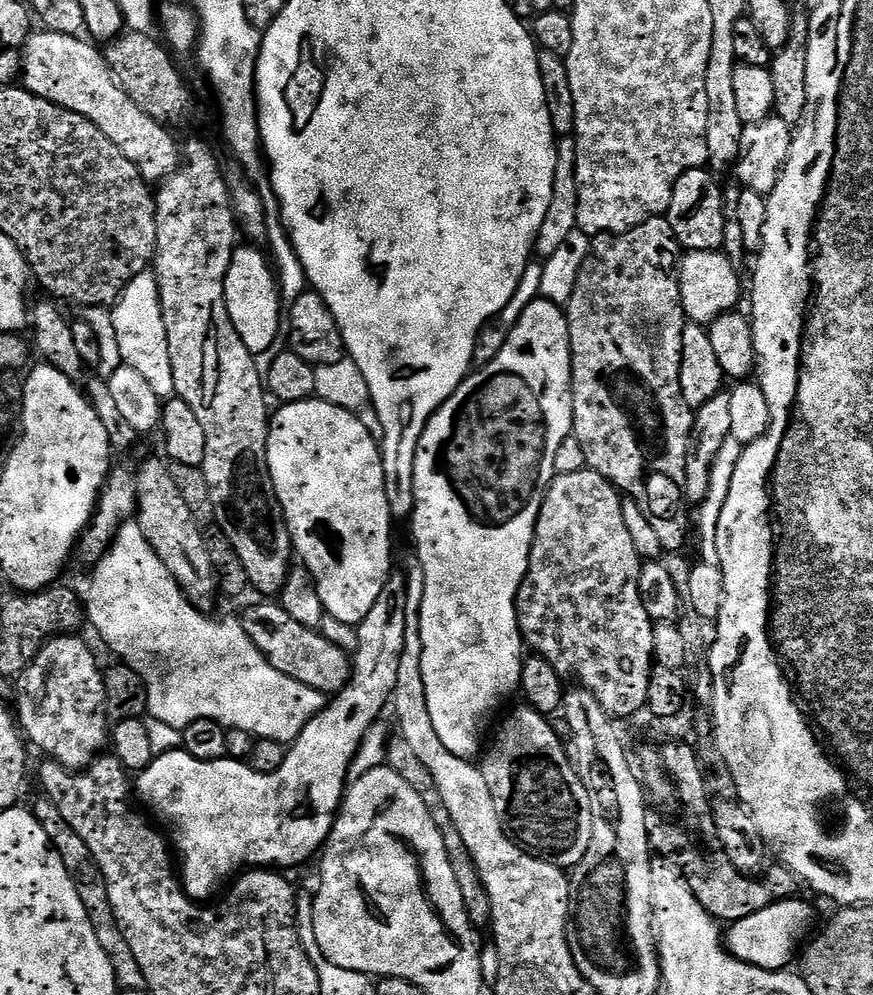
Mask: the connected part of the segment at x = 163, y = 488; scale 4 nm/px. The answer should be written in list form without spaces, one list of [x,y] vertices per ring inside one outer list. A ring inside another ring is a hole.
[[[152,458],[139,472],[137,471],[136,489],[137,489],[137,515],[136,522],[140,529],[143,530],[144,537],[151,542],[151,546],[162,558],[162,562],[167,569],[171,571],[172,576],[179,582],[180,587],[184,591],[184,595],[191,601],[200,611],[211,611],[220,590],[219,573],[216,570],[213,560],[209,554],[207,537],[203,533],[197,519],[195,509],[191,508],[186,502],[184,492],[177,483],[175,475],[166,468],[167,463]]]

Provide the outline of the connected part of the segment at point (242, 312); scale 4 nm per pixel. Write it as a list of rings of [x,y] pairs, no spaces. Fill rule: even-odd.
[[[256,246],[247,247],[237,247],[232,259],[226,276],[226,306],[244,345],[253,354],[271,353],[280,336],[280,288],[267,258],[260,253],[263,251]]]

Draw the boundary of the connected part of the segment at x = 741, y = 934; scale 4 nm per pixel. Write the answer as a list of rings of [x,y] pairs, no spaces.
[[[774,900],[750,918],[731,923],[726,932],[726,947],[732,956],[750,965],[756,965],[768,972],[785,971],[796,950],[803,945],[802,940],[809,934],[814,924],[814,910],[802,900]]]

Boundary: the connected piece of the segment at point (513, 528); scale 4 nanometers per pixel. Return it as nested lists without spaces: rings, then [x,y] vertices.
[[[537,298],[534,302],[530,302],[530,306],[526,306],[522,318],[518,318],[518,322],[509,327],[508,337],[506,338],[505,345],[502,346],[501,353],[484,367],[477,367],[475,371],[465,376],[464,381],[457,386],[455,394],[452,395],[451,398],[433,414],[433,416],[430,417],[426,430],[420,439],[420,445],[416,451],[416,461],[414,462],[414,494],[416,495],[416,507],[412,510],[410,523],[412,523],[412,536],[416,539],[416,556],[420,559],[417,560],[418,566],[424,571],[424,593],[422,594],[420,617],[418,619],[420,637],[422,638],[422,646],[424,647],[421,658],[422,676],[425,682],[429,710],[431,716],[433,716],[435,728],[437,729],[440,738],[442,738],[442,743],[445,744],[446,748],[448,748],[452,754],[469,762],[475,761],[477,759],[475,757],[476,755],[478,755],[477,757],[481,755],[480,743],[484,740],[484,731],[488,728],[488,719],[499,710],[500,703],[502,703],[507,696],[512,696],[515,692],[517,695],[518,689],[520,688],[520,675],[524,669],[524,662],[526,659],[526,645],[524,643],[524,633],[520,631],[520,615],[516,612],[516,599],[520,596],[520,587],[524,584],[524,579],[528,573],[528,563],[530,562],[530,554],[532,553],[532,543],[536,537],[536,523],[538,522],[540,511],[544,505],[544,496],[547,494],[548,488],[551,486],[554,477],[557,475],[556,455],[562,446],[562,442],[566,442],[566,438],[573,435],[572,419],[574,418],[574,402],[572,401],[572,347],[570,346],[568,313],[563,307],[561,307],[561,305],[559,308],[554,301],[544,299],[545,298]]]

